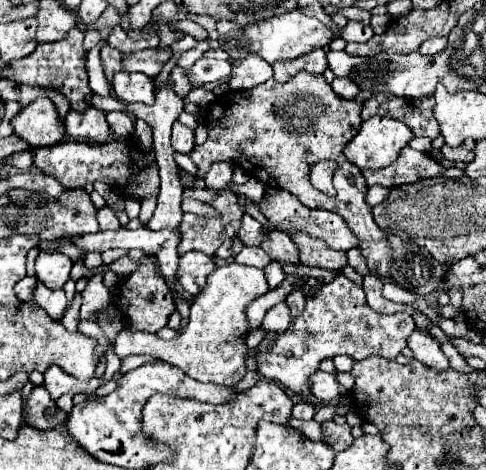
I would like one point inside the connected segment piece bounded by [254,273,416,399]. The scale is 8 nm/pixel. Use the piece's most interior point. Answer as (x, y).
(337, 320)

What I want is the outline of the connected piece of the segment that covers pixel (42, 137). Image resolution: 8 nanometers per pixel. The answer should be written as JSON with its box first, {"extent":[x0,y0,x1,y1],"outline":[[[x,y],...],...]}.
{"extent":[10,97,64,149],"outline":[[[48,97],[22,107],[20,113],[10,119],[10,125],[14,133],[30,145],[30,149],[52,147],[64,139],[64,125],[58,119],[56,105]]]}

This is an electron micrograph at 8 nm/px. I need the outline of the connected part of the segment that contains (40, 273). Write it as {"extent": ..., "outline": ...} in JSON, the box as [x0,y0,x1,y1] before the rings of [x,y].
{"extent":[36,253,72,289],"outline":[[[40,253],[36,259],[36,277],[50,289],[62,289],[70,279],[72,259],[62,253]]]}

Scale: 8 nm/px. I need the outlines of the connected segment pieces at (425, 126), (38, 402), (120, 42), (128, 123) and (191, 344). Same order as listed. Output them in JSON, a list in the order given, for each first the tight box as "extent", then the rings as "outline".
[{"extent":[362,93,440,139],"outline":[[[376,93],[364,101],[362,119],[366,121],[374,115],[384,115],[406,123],[416,137],[436,139],[440,135],[440,129],[438,129],[438,121],[434,119],[432,107],[434,107],[434,99],[418,99],[418,103],[414,103],[392,95]]]},{"extent":[24,387,68,431],"outline":[[[34,387],[28,403],[26,403],[26,417],[24,421],[30,427],[38,427],[42,431],[46,429],[54,429],[62,423],[68,421],[68,413],[62,411],[48,395],[48,391],[44,387]]]},{"extent":[108,27,160,53],"outline":[[[114,27],[110,37],[108,37],[108,45],[118,49],[120,53],[132,53],[132,51],[140,51],[140,49],[146,49],[146,47],[158,47],[160,43],[160,37],[150,37],[150,39],[142,39],[142,41],[134,41],[128,37],[128,33],[122,29],[122,27]]]},{"extent":[106,111,132,139],"outline":[[[122,111],[106,113],[106,121],[108,121],[112,133],[118,135],[120,139],[126,139],[132,135],[132,117],[128,117],[126,113],[122,113]]]},{"extent":[114,263,268,385],"outline":[[[228,263],[224,267],[216,267],[208,279],[206,287],[194,297],[190,305],[190,319],[178,337],[170,341],[160,341],[160,337],[150,333],[130,333],[120,331],[114,343],[114,353],[124,359],[128,355],[152,355],[174,367],[180,367],[186,375],[194,377],[202,383],[216,385],[236,385],[244,373],[244,355],[246,355],[246,335],[250,333],[246,327],[244,307],[264,295],[268,291],[268,283],[262,269],[246,267],[240,263]]]}]

